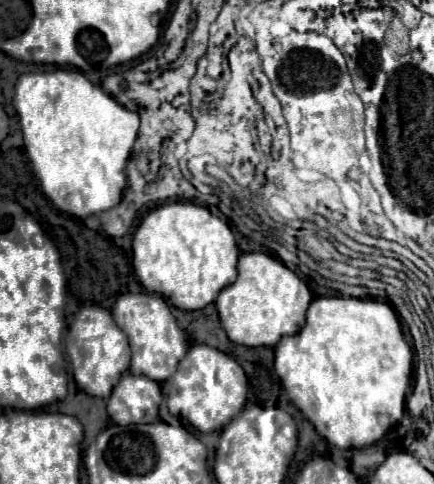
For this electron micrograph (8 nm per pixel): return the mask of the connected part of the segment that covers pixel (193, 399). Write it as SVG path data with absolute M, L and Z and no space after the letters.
M196 343L178 363L176 373L168 381L168 409L178 419L188 421L202 433L220 431L234 415L242 411L247 401L249 383L242 367L226 353Z

